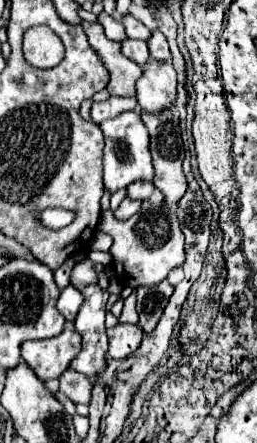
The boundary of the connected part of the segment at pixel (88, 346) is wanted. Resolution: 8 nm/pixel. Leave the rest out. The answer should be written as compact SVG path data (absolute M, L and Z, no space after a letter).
M88 285L82 295L84 303L74 321L74 329L82 335L82 351L70 363L70 369L98 379L106 369L108 339L104 327L104 305L110 293L102 291L98 285Z

